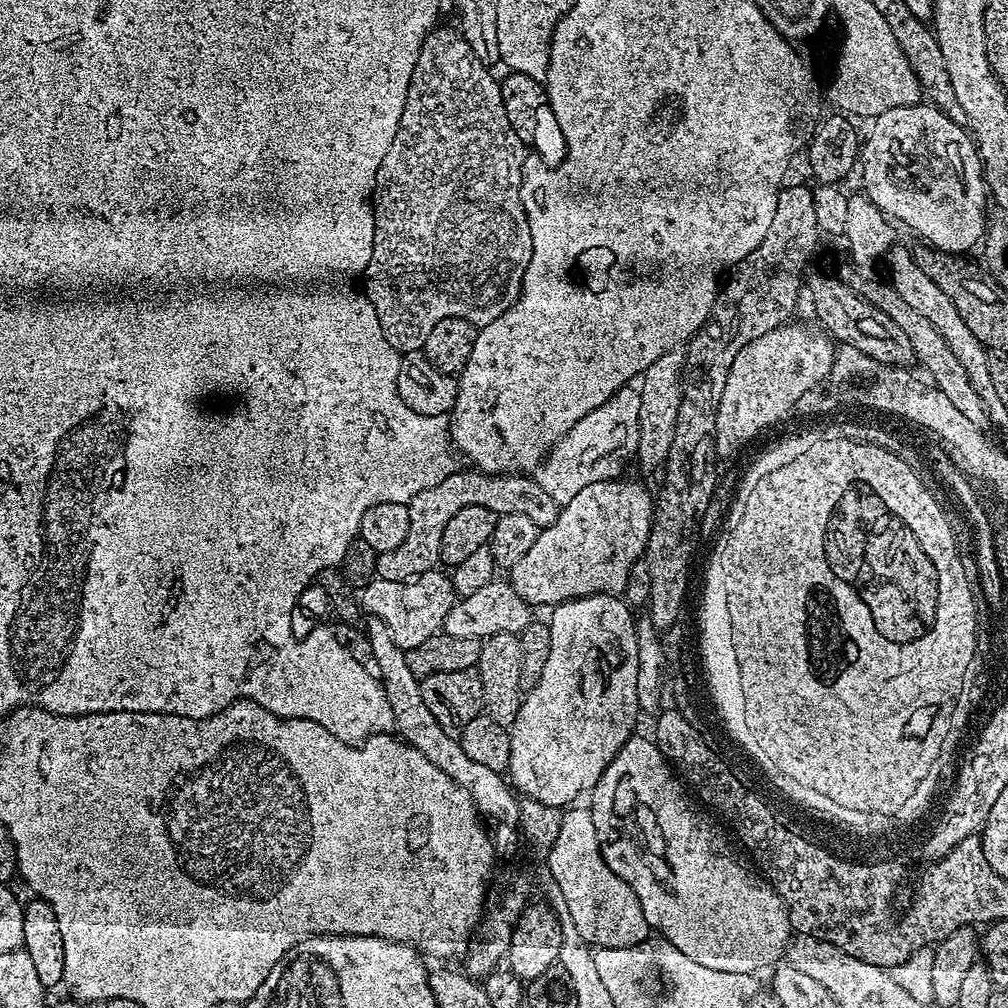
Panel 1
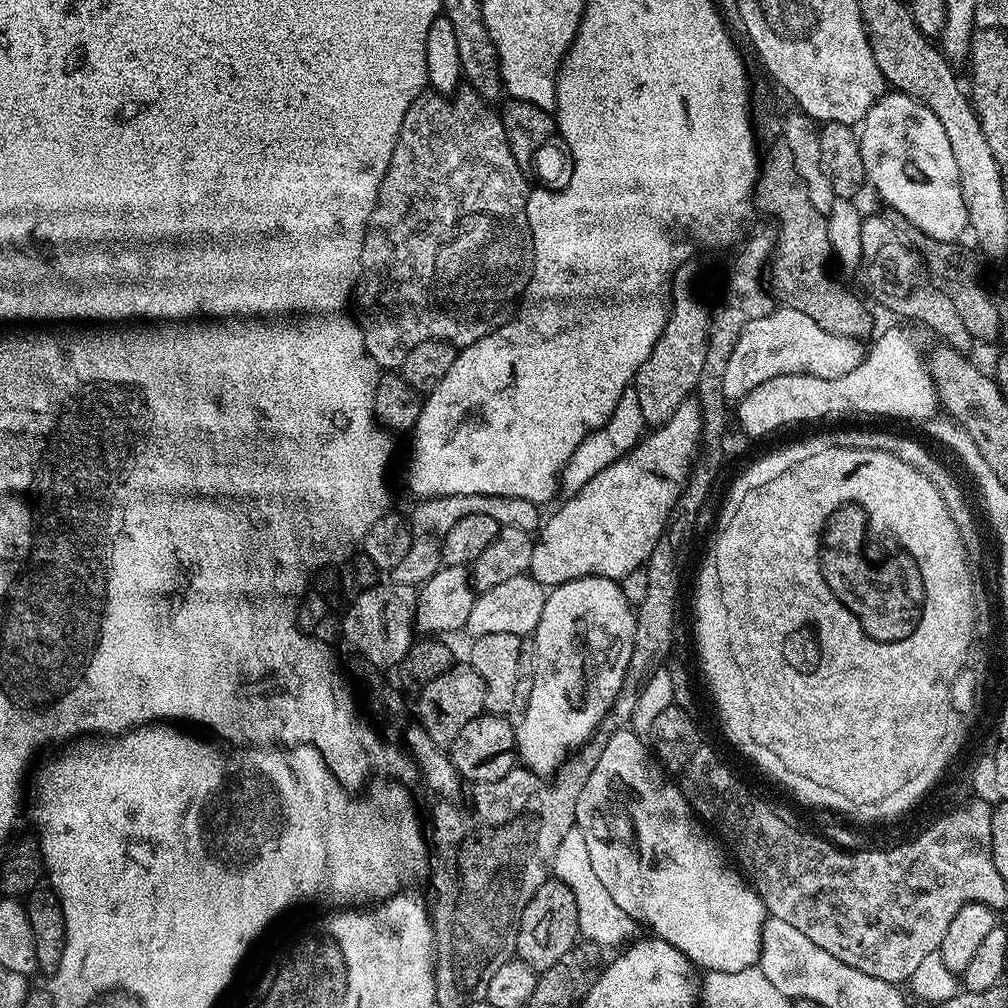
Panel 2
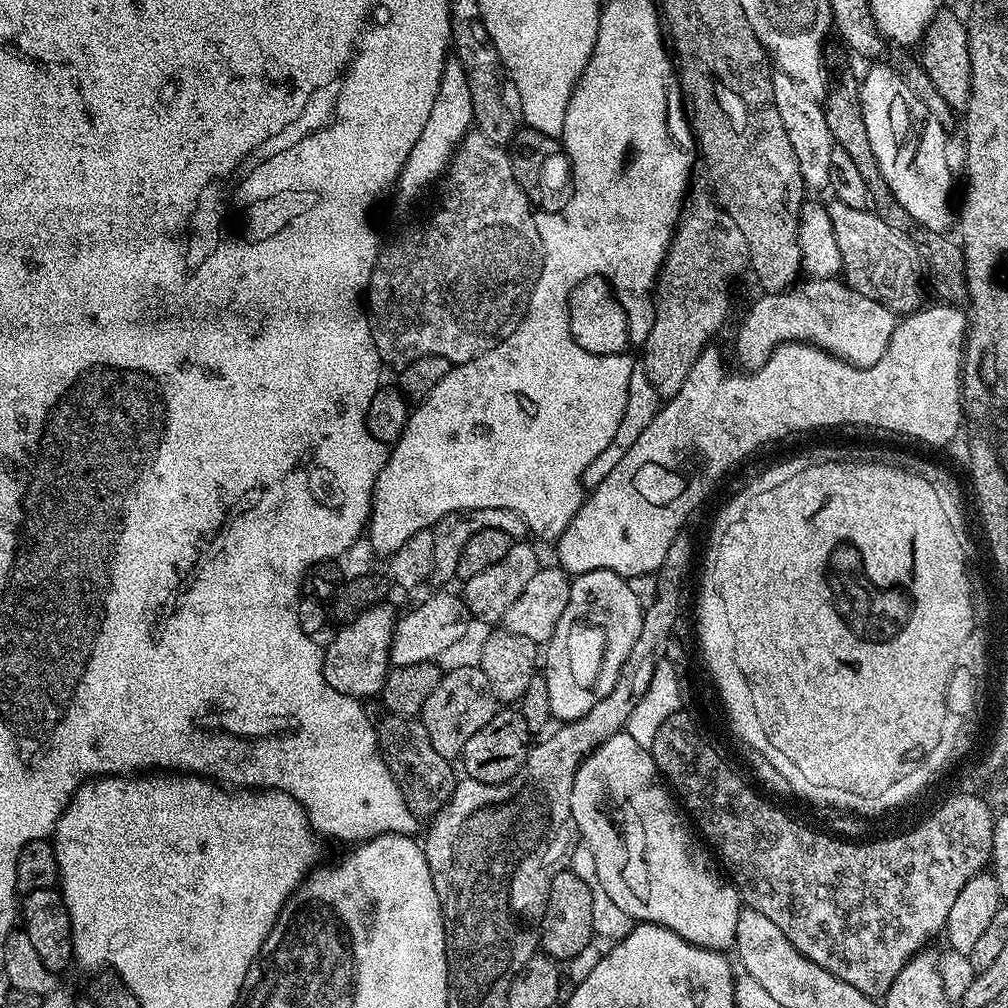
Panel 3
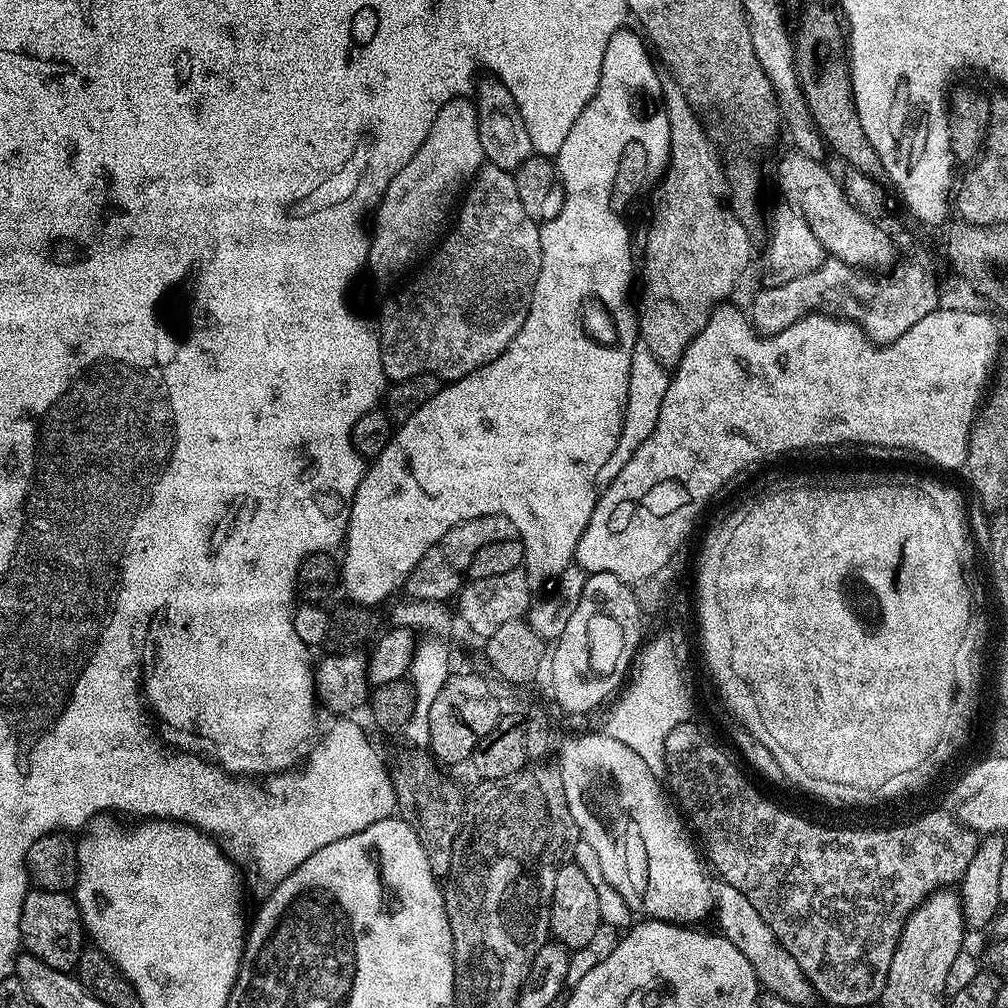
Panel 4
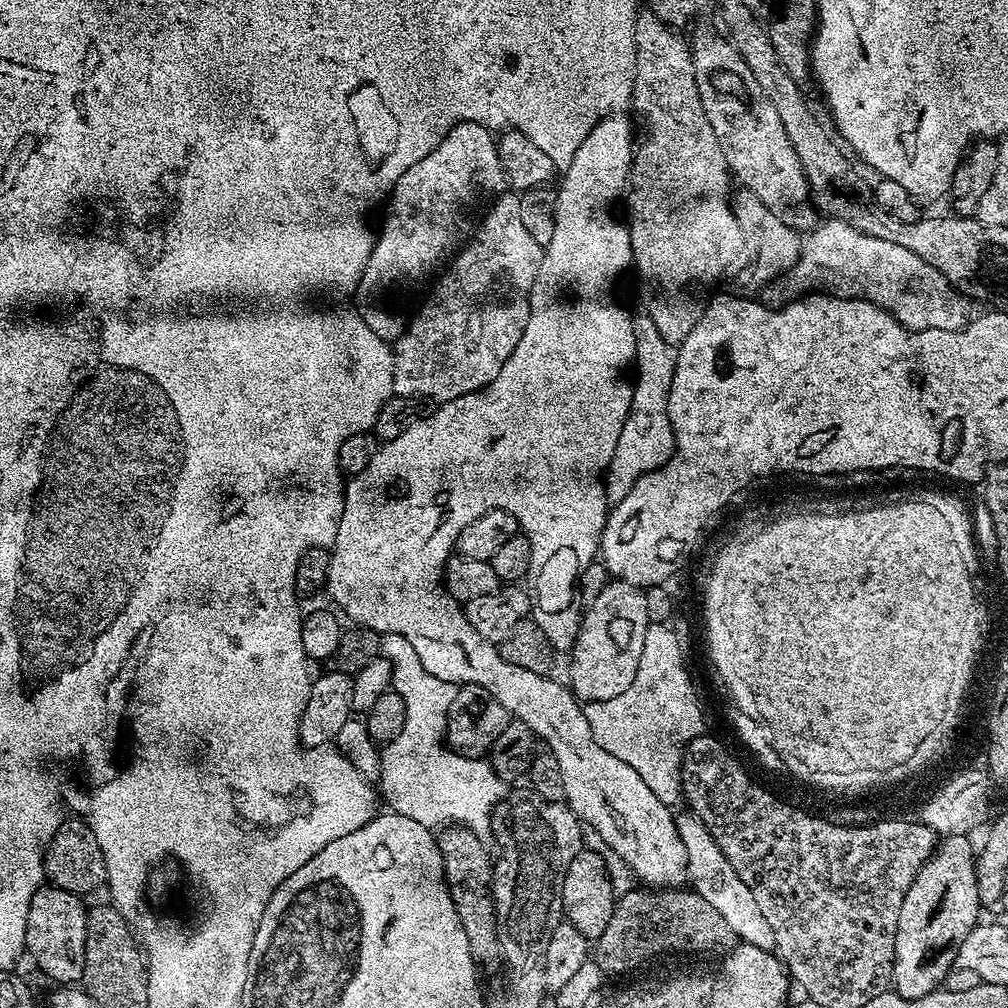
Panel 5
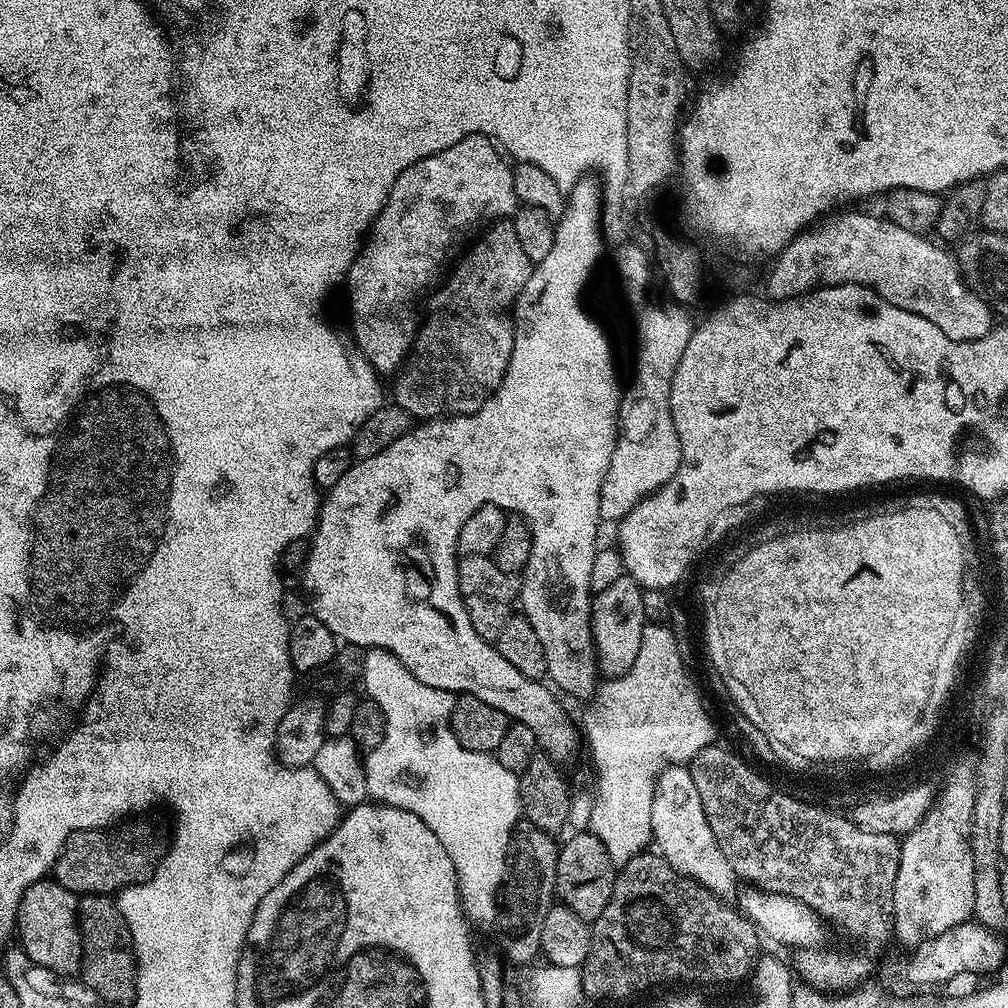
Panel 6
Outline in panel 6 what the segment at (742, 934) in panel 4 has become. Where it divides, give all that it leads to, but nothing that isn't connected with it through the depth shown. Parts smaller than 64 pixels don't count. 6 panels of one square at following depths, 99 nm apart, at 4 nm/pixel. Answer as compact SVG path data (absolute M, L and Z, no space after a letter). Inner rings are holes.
M674 764L661 768L656 777L652 803L652 840L657 844L655 847L659 855L671 868L698 881L715 896L728 898L732 891L732 895L737 891L737 877L714 838L714 830L710 830L710 822L706 822L702 798L698 798L698 786L694 786L694 778L685 765Z

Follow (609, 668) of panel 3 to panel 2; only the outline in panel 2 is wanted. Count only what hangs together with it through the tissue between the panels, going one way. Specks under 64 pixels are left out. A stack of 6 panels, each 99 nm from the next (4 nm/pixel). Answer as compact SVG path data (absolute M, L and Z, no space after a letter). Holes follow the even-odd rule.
M587 576L557 584L547 593L544 616L534 633L536 681L526 698L528 709L515 725L518 760L537 778L552 778L570 757L596 735L624 686L636 633L636 612L619 583L605 576Z

